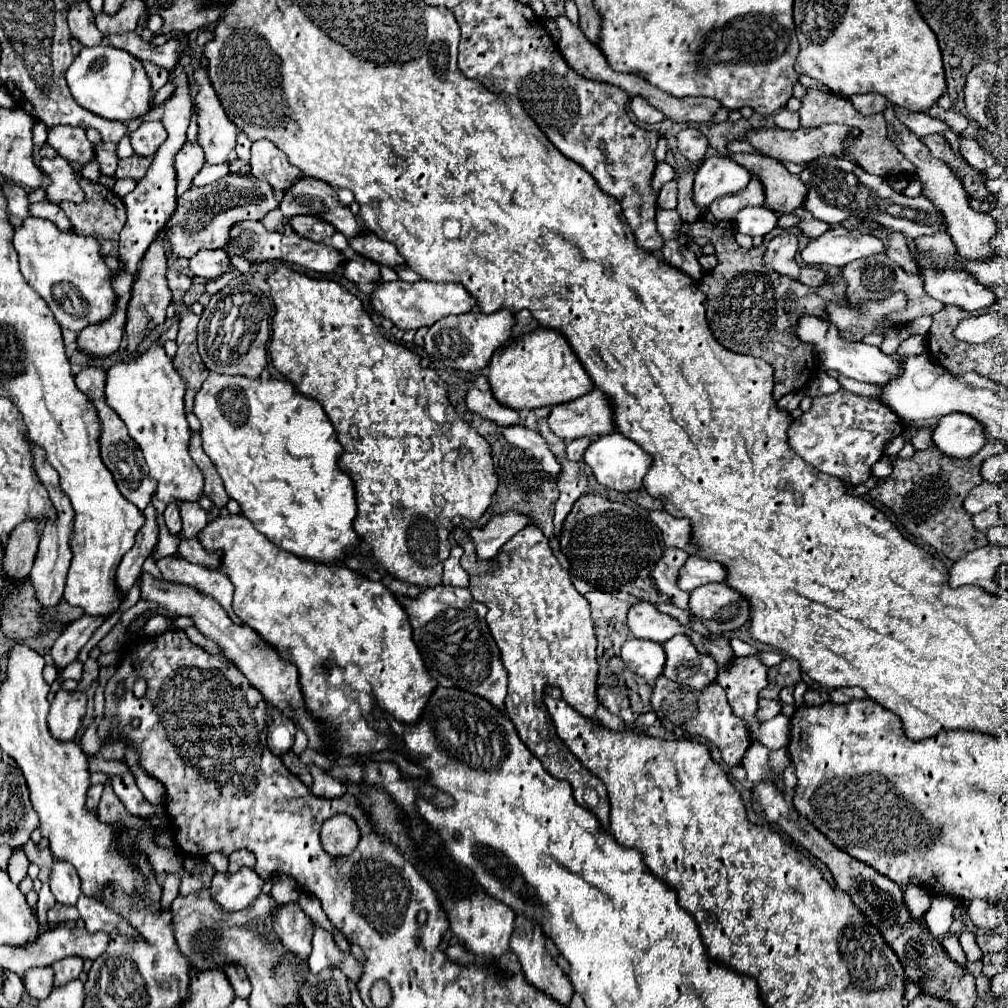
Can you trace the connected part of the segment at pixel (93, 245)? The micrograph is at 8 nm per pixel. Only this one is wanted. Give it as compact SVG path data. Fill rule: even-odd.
M28 216L14 230L14 248L20 256L24 280L46 300L62 328L80 332L88 324L102 322L112 314L116 300L110 286L112 270L104 264L96 238L74 234L72 230L62 232L54 222Z

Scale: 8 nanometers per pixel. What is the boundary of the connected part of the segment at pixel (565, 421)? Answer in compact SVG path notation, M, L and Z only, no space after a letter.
M592 390L572 402L550 408L548 426L566 442L610 434L614 430L610 408L608 398L600 390Z

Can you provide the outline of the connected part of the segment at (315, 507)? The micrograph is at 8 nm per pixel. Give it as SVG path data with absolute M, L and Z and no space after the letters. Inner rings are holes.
M210 372L208 378L204 380L200 392L194 398L194 414L200 420L202 428L202 442L204 442L204 452L210 456L210 460L214 462L218 474L224 480L226 492L230 498L234 498L240 504L240 512L254 524L254 528L258 532L262 532L264 536L268 536L280 550L286 550L294 556L300 558L308 558L314 562L340 562L344 558L344 554L348 550L354 550L358 544L358 534L352 528L352 520L356 518L356 492L354 492L354 482L350 480L350 476L346 476L340 468L338 468L338 458L342 456L342 446L336 440L336 432L328 420L328 416L324 414L322 406L318 402L314 402L312 398L298 394L298 390L294 390L294 384L290 380L276 380L276 378L242 378L238 376L230 376L230 374L214 374Z

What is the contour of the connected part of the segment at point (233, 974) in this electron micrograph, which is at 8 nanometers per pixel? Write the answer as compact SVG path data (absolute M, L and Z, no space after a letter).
M230 964L224 968L228 978L230 978L230 984L234 986L234 992L236 996L240 998L250 998L250 980L246 976L246 972L238 966L238 964Z

